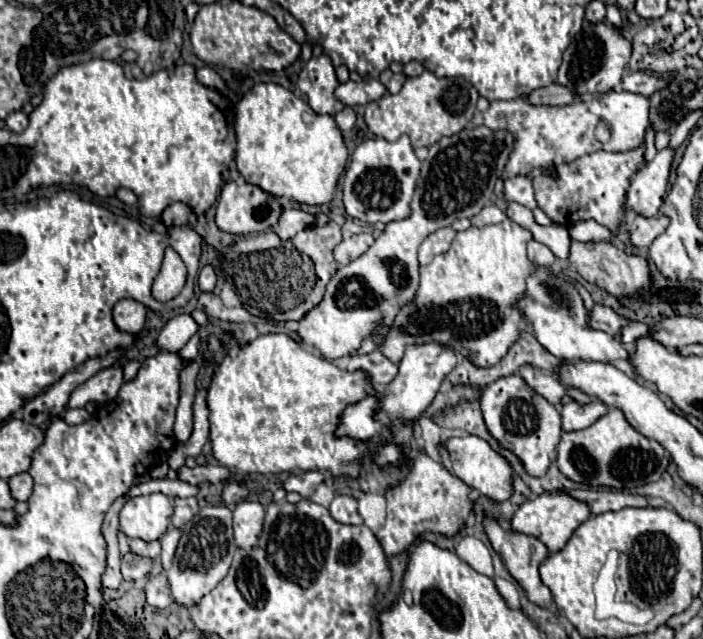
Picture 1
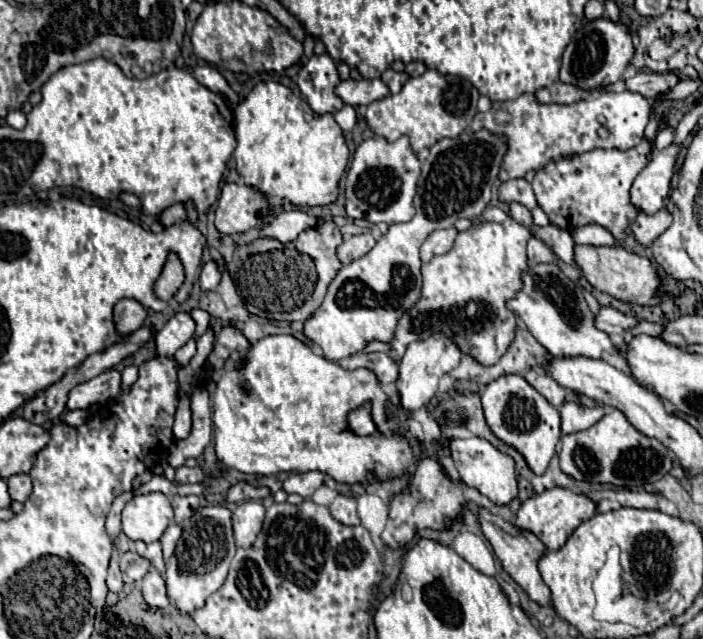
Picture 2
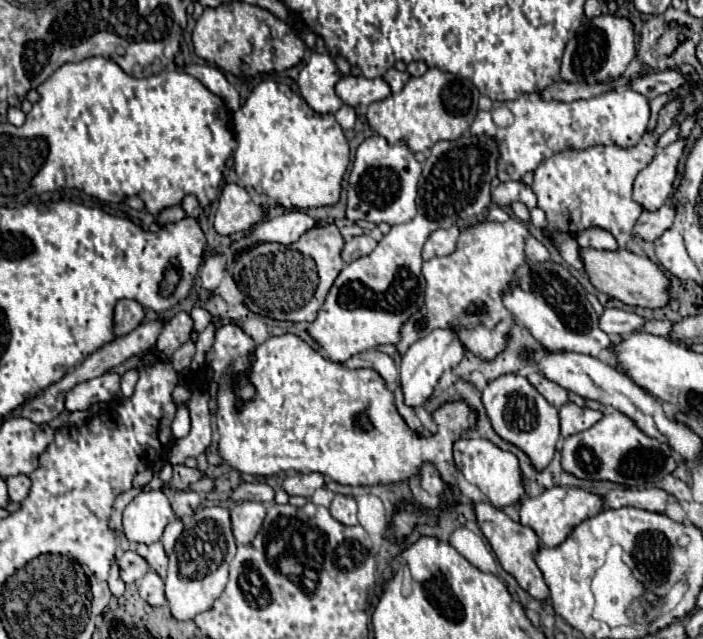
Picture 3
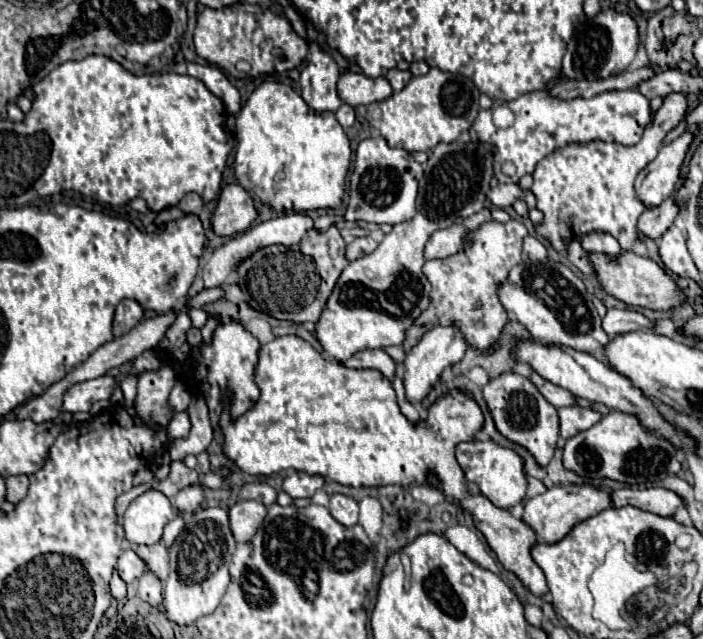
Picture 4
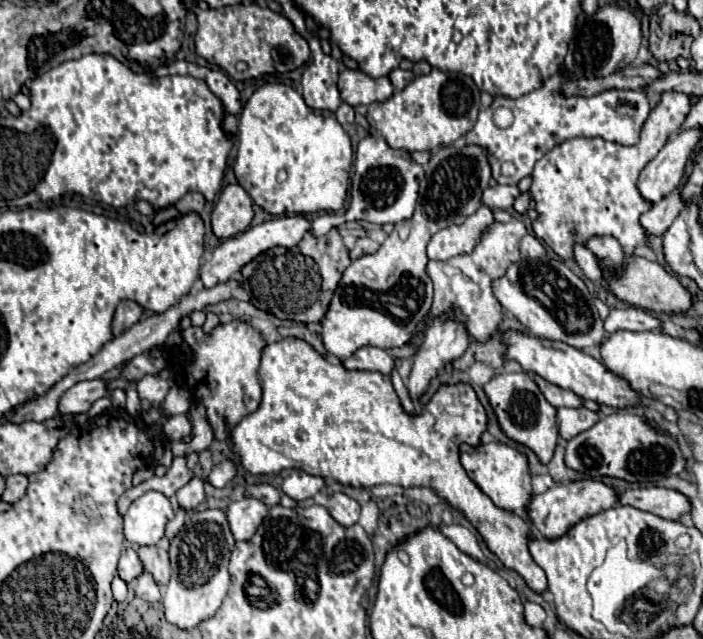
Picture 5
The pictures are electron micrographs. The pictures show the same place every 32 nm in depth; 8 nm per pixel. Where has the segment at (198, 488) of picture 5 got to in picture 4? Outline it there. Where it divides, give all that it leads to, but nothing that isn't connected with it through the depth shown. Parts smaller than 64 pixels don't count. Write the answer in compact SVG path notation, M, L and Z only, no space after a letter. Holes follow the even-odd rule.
M190 484L186 488L182 488L176 496L174 496L174 506L178 508L178 512L184 512L184 514L190 514L194 512L204 500L204 492L202 492L202 486L200 484Z

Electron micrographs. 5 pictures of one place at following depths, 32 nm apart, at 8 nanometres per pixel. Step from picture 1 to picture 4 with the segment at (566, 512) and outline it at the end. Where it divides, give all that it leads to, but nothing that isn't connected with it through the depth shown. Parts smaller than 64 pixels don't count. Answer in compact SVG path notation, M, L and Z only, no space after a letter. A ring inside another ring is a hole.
M560 484L548 488L544 494L526 500L524 504L524 522L536 532L540 542L554 544L562 540L580 520L596 516L598 512L612 506L612 494L596 484Z

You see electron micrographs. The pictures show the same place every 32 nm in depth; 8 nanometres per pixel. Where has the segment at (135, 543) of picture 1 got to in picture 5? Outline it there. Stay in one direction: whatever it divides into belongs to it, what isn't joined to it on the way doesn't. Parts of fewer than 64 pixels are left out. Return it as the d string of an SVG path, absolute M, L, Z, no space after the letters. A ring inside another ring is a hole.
M144 546L138 550L138 556L144 564L144 570L154 576L158 586L166 586L170 580L170 564L168 564L168 552L156 546Z

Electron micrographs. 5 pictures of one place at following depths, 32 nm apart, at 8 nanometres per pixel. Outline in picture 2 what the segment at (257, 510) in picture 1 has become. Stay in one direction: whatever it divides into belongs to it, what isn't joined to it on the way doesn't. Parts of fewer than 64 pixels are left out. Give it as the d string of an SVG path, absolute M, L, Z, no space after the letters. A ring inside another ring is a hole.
M242 502L234 508L232 512L232 522L234 522L234 538L238 546L252 546L252 540L256 538L256 534L262 528L262 520L264 520L264 504L262 502Z

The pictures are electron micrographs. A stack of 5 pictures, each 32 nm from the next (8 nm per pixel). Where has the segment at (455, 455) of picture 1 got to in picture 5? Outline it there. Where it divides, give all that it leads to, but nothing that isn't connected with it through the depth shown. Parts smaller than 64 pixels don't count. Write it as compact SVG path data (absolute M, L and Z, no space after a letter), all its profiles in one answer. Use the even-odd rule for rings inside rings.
M500 442L480 444L480 448L460 448L460 452L462 452L460 462L464 470L478 484L478 488L492 498L494 506L506 512L514 512L514 510L528 512L528 504L532 500L532 474L530 474L528 458L522 452Z

